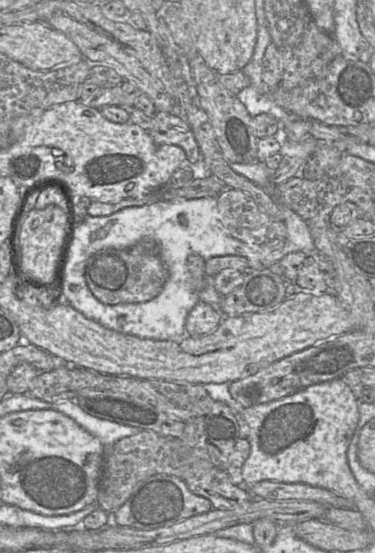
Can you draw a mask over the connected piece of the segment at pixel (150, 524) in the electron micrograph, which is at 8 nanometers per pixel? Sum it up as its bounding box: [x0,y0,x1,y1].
[114,474,212,531]

